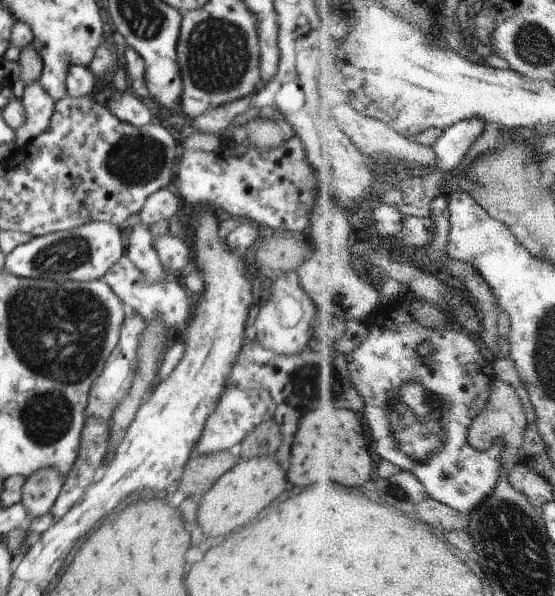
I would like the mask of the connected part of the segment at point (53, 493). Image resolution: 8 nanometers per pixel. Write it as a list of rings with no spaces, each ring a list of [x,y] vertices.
[[[54,467],[34,471],[25,479],[22,483],[21,503],[32,519],[50,512],[62,491],[64,480],[64,475]]]

